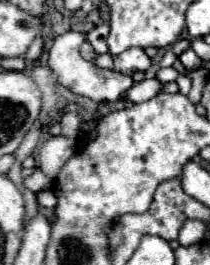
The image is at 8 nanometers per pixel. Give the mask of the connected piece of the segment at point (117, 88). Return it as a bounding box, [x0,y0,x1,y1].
[48,31,132,103]

